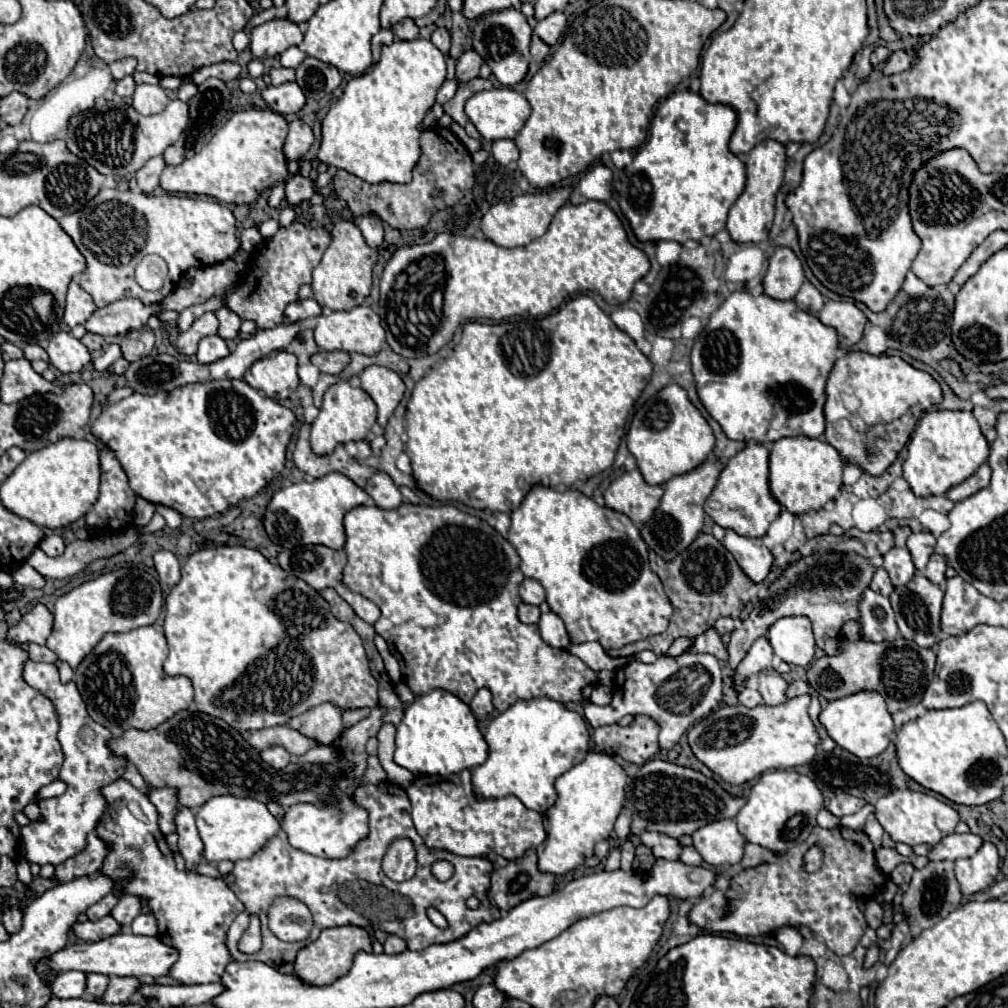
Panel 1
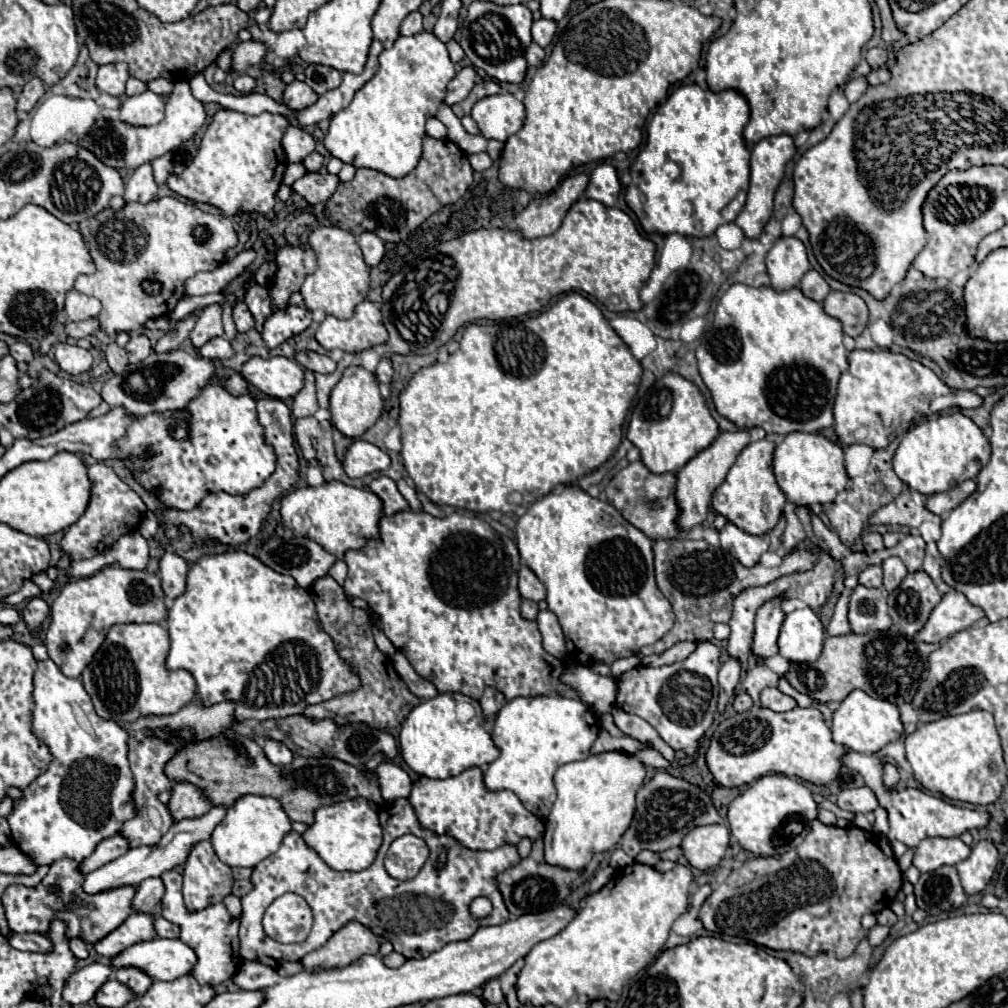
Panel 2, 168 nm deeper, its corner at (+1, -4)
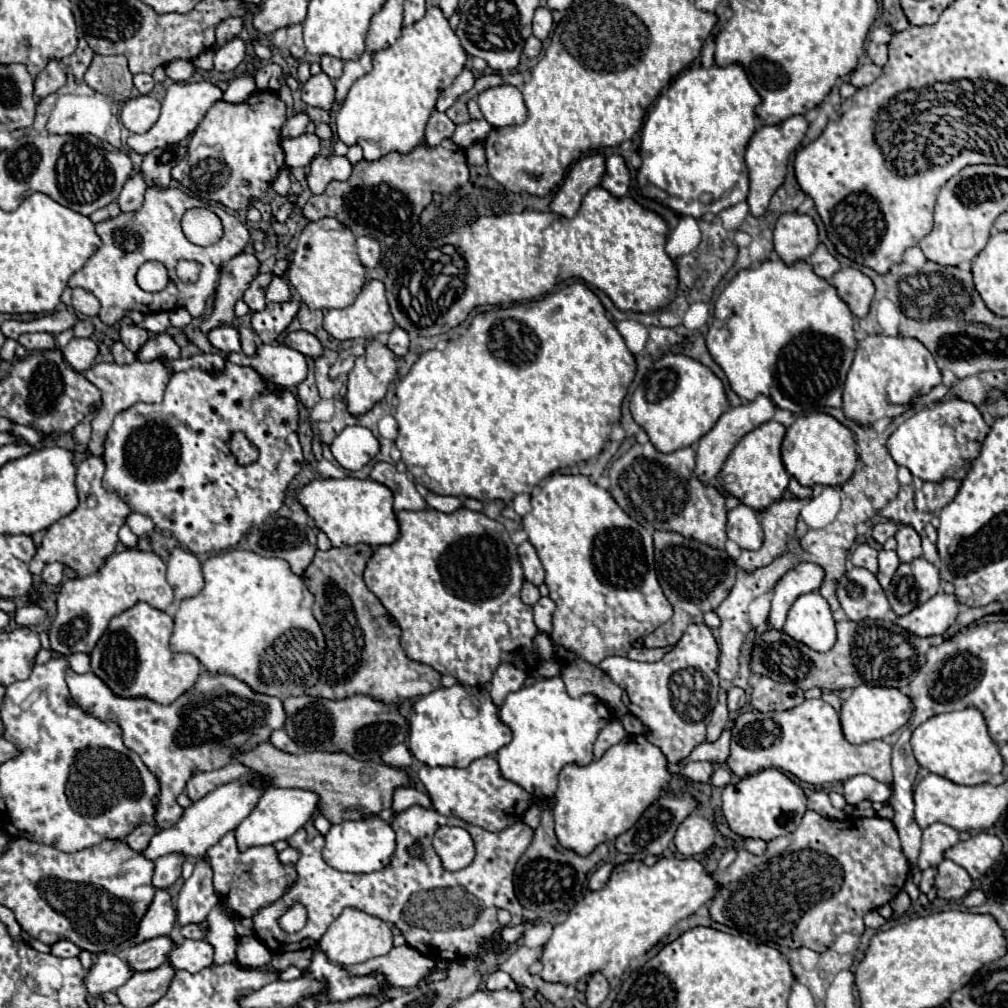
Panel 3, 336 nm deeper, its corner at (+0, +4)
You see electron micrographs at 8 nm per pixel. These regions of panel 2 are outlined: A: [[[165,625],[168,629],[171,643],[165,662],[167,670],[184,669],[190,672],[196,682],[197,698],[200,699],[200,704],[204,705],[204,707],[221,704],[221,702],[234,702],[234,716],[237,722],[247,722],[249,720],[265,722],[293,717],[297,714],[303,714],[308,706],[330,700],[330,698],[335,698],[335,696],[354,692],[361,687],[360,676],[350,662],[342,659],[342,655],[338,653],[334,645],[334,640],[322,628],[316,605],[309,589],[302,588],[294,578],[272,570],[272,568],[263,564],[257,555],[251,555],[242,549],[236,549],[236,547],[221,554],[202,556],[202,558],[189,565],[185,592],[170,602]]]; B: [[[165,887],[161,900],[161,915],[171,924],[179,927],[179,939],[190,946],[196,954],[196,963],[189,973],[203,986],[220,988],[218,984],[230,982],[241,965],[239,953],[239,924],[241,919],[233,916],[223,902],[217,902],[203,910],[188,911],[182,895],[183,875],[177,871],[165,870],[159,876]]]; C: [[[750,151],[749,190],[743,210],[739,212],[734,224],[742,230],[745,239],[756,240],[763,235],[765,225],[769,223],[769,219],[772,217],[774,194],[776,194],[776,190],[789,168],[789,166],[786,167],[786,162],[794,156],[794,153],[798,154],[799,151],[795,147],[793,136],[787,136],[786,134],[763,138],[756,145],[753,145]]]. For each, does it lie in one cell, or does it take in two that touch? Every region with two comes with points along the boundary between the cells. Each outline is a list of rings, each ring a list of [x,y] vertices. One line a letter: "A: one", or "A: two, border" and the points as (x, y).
A: one
B: one
C: one

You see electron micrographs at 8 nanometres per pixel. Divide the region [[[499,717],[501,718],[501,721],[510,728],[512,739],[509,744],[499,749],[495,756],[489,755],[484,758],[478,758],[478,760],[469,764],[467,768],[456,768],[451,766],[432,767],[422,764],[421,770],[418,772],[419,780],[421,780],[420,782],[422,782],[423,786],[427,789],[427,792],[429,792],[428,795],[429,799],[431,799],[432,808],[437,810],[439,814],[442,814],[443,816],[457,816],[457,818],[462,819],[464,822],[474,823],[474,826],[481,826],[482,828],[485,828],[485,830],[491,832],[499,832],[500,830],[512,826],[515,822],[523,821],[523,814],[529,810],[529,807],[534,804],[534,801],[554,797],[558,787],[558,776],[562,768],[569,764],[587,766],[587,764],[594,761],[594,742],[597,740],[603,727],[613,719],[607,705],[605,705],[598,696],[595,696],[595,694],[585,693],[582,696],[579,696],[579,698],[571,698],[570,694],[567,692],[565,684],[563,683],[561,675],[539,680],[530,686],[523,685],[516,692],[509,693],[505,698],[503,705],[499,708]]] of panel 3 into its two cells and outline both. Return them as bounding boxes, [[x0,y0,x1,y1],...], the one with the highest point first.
[[495,675,613,801],[418,755,534,832]]

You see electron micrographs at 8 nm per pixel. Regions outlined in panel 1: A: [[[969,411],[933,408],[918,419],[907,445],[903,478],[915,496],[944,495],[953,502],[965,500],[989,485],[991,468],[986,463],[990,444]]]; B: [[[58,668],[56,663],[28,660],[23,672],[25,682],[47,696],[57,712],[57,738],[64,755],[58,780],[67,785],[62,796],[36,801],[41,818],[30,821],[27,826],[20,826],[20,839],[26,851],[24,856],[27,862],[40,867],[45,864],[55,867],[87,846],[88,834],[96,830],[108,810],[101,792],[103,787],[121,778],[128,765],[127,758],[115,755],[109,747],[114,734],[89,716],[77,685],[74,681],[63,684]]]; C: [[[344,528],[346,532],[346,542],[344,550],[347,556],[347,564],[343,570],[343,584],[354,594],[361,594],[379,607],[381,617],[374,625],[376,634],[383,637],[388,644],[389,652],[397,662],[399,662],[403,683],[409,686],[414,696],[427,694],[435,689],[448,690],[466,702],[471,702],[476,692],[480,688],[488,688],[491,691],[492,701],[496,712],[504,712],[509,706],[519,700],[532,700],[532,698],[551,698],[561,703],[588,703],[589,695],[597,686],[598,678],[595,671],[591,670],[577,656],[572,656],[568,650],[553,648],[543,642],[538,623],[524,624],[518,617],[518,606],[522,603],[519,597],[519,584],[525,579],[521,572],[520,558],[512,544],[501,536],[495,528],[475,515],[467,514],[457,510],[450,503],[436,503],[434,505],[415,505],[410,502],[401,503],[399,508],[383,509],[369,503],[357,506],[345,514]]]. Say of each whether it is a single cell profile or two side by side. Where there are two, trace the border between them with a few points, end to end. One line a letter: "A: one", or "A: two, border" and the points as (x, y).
A: two, border (985, 463), (983, 462), (963, 481), (953, 485), (943, 494)
B: one
C: one

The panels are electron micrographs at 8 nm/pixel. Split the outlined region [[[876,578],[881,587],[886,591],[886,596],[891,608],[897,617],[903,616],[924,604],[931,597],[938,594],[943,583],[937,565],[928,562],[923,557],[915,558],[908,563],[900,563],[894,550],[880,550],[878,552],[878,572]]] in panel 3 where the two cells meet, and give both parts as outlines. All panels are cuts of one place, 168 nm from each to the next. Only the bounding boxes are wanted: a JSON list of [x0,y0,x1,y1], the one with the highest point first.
[[876,549,900,590],[886,557,943,617]]

